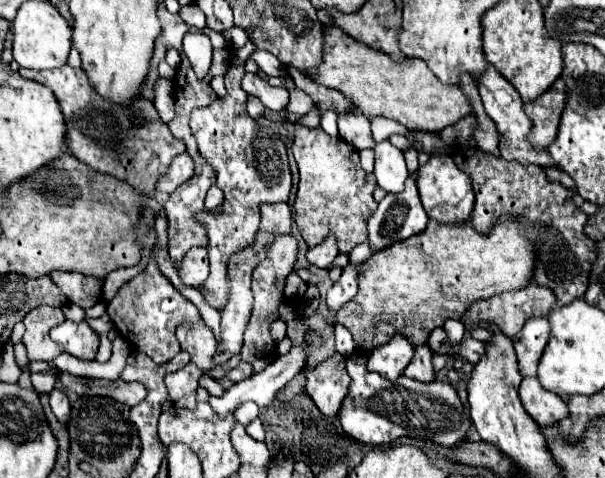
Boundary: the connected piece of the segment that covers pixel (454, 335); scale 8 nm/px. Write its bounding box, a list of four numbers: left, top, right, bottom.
[444,319,464,341]

